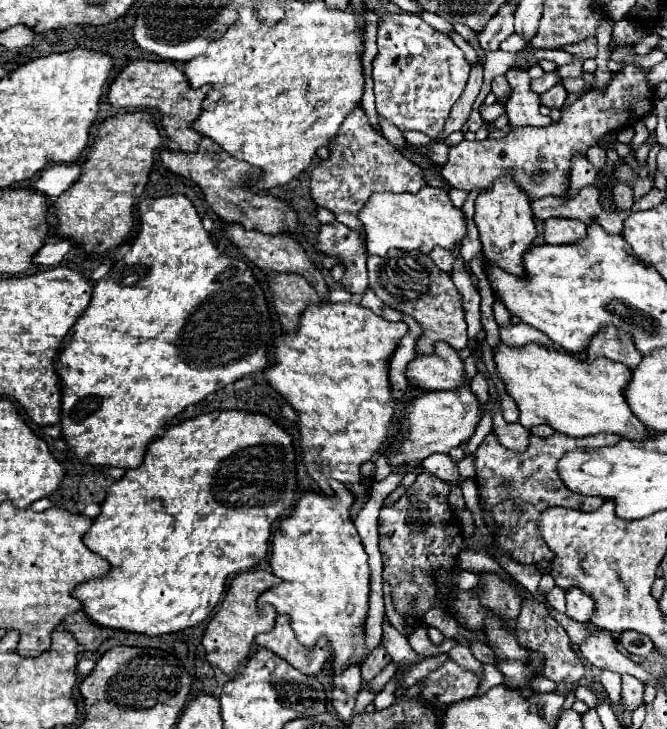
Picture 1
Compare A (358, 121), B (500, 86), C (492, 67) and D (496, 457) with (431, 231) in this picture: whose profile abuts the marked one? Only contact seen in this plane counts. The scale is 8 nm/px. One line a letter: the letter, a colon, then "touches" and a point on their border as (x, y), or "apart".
A: touches (383, 192)
B: apart
C: apart
D: apart

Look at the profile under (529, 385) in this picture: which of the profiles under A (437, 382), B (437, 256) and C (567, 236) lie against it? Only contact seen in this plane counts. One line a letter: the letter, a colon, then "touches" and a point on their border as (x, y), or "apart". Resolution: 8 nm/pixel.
A: apart
B: apart
C: apart

